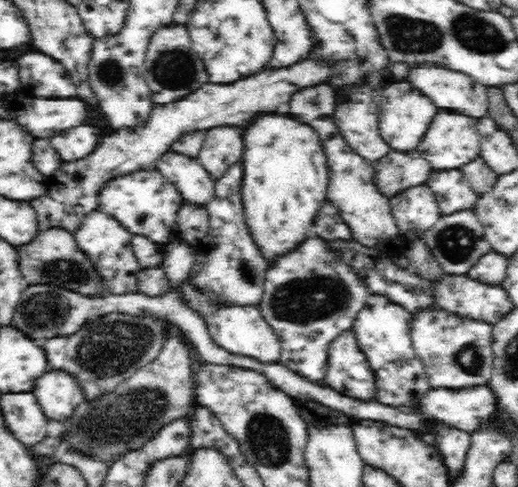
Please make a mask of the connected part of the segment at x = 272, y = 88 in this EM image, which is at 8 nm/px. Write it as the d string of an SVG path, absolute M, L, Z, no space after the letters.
M306 58L292 67L266 68L266 71L261 71L258 75L245 77L231 84L208 82L180 100L164 105L154 104L146 125L116 130L114 135L104 137L90 155L80 161L61 163L60 169L52 177L46 177L48 193L30 203L38 215L39 230L56 227L76 232L82 221L80 217L99 209L98 195L107 183L136 170L146 170L184 133L200 132L200 129L212 129L220 125L236 125L244 129L258 113L278 111L278 107L288 103L292 93L300 91L302 87L324 85L326 79L338 75L338 66L334 65L334 62L326 65Z

